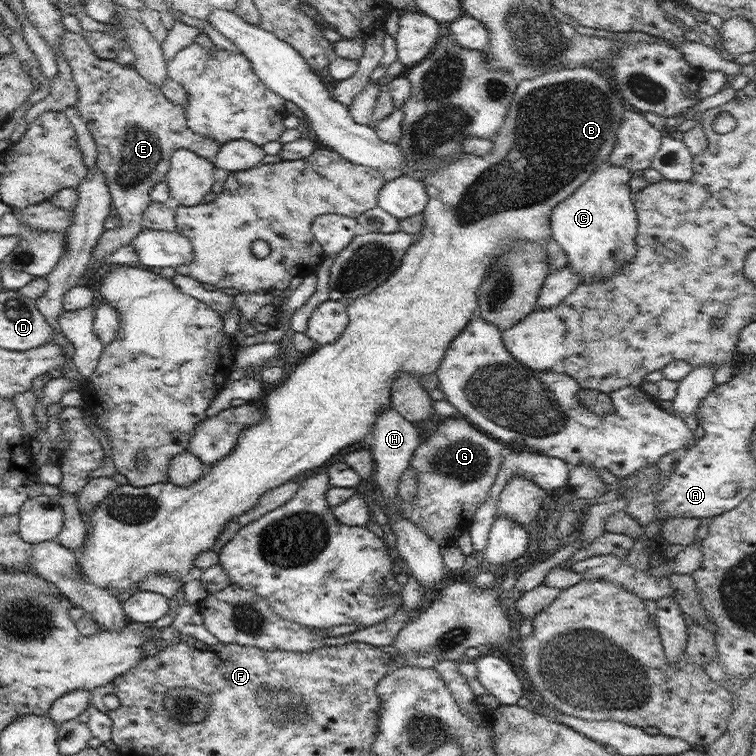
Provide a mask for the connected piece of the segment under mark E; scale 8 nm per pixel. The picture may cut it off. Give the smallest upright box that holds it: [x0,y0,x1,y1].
[61,29,221,268]

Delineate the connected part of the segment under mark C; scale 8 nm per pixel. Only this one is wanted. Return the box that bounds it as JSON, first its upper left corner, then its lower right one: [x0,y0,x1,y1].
[551,163,639,281]

